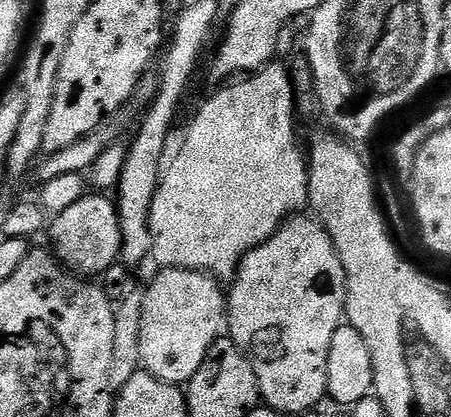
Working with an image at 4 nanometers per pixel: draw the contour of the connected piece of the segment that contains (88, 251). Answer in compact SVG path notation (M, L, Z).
M84 194L64 213L54 216L47 229L49 247L56 260L80 277L102 276L120 258L120 225L115 218L114 202L104 194L92 194Z

